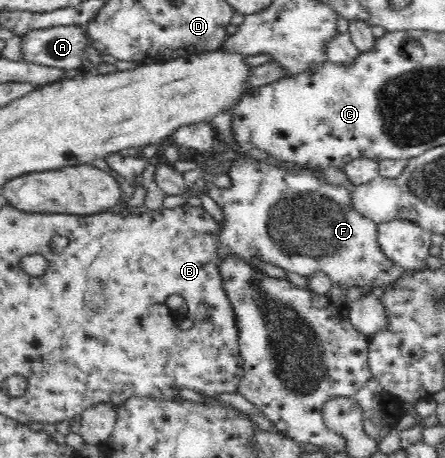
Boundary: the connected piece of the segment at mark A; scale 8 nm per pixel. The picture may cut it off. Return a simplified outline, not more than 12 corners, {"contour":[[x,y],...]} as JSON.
{"contour":[[81,26],[30,30],[24,62],[80,70],[88,36]]}

